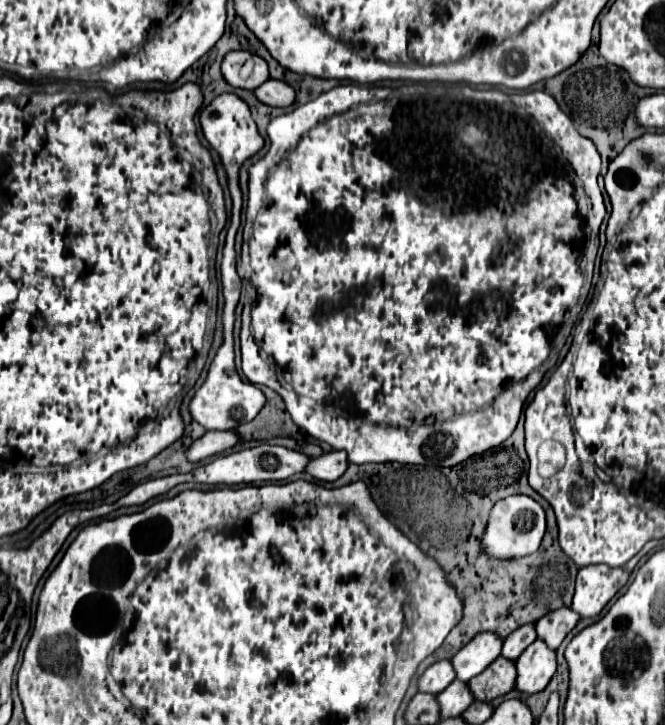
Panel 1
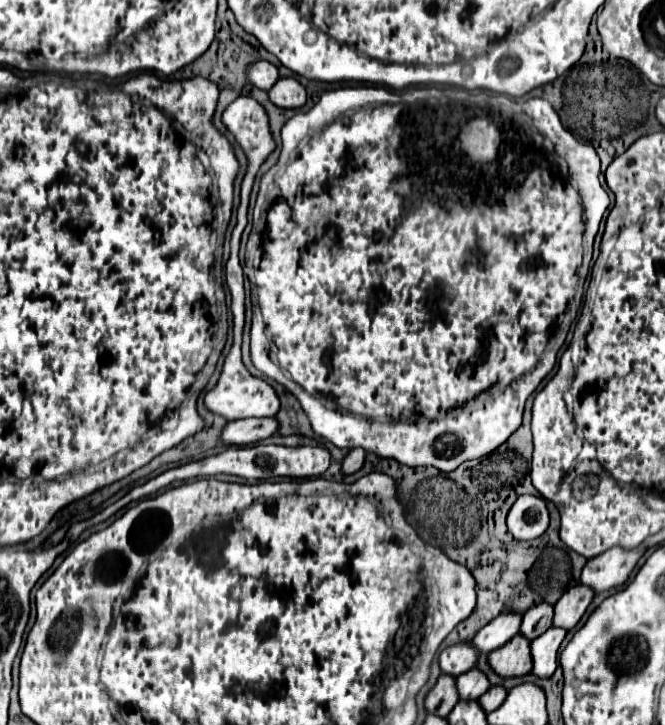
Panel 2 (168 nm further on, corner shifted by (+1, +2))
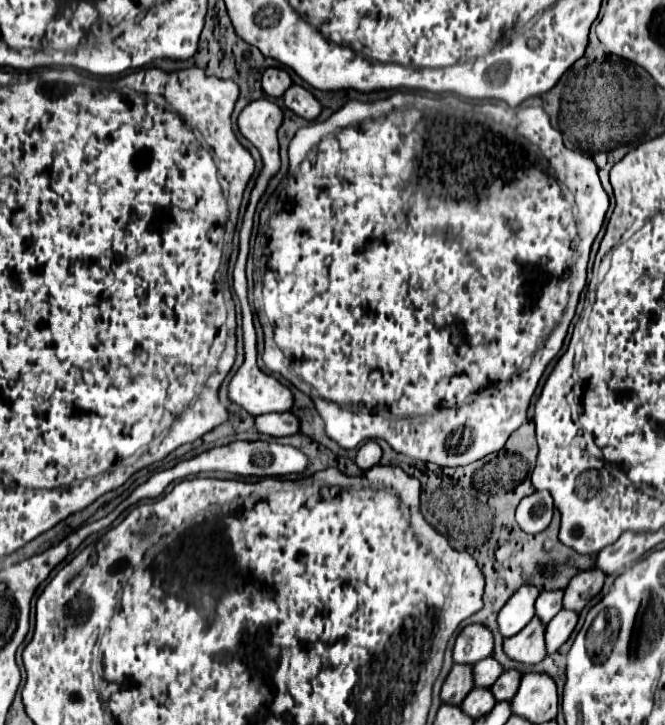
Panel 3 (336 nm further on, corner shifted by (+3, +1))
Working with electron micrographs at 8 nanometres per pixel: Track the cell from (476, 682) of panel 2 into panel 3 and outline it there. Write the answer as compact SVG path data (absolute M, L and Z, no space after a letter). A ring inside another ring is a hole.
M485 657L475 665L475 687L491 687L503 673L503 665L493 657Z

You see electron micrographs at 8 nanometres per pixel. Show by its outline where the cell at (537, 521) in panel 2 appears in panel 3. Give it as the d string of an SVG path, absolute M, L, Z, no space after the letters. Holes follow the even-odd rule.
M535 491L527 495L517 507L517 523L525 533L541 533L551 523L553 499L549 491Z

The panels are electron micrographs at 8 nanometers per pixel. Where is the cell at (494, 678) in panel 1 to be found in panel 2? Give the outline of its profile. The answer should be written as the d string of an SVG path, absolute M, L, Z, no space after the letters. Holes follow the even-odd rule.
M523 636L511 638L505 646L489 654L489 666L501 678L515 678L531 672L529 640Z

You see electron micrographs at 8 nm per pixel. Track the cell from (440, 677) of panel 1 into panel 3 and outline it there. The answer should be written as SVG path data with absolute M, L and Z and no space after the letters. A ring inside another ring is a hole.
M479 623L467 625L455 641L453 661L475 665L477 661L489 657L491 653L493 653L493 633Z

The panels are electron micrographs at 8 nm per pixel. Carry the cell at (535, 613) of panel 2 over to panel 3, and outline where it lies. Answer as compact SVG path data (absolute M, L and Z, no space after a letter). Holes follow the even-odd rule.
M555 589L555 591L543 591L539 597L537 597L537 603L535 603L535 615L539 619L543 619L543 623L549 623L559 611L563 609L563 591Z

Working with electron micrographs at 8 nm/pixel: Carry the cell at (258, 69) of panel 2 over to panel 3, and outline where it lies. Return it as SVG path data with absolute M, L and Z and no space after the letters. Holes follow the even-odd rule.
M267 69L265 73L263 73L263 91L269 95L269 97L275 97L275 99L279 99L279 97L283 97L283 93L289 89L293 85L293 81L291 81L291 77L289 77L289 73L287 71L283 71L283 69Z

